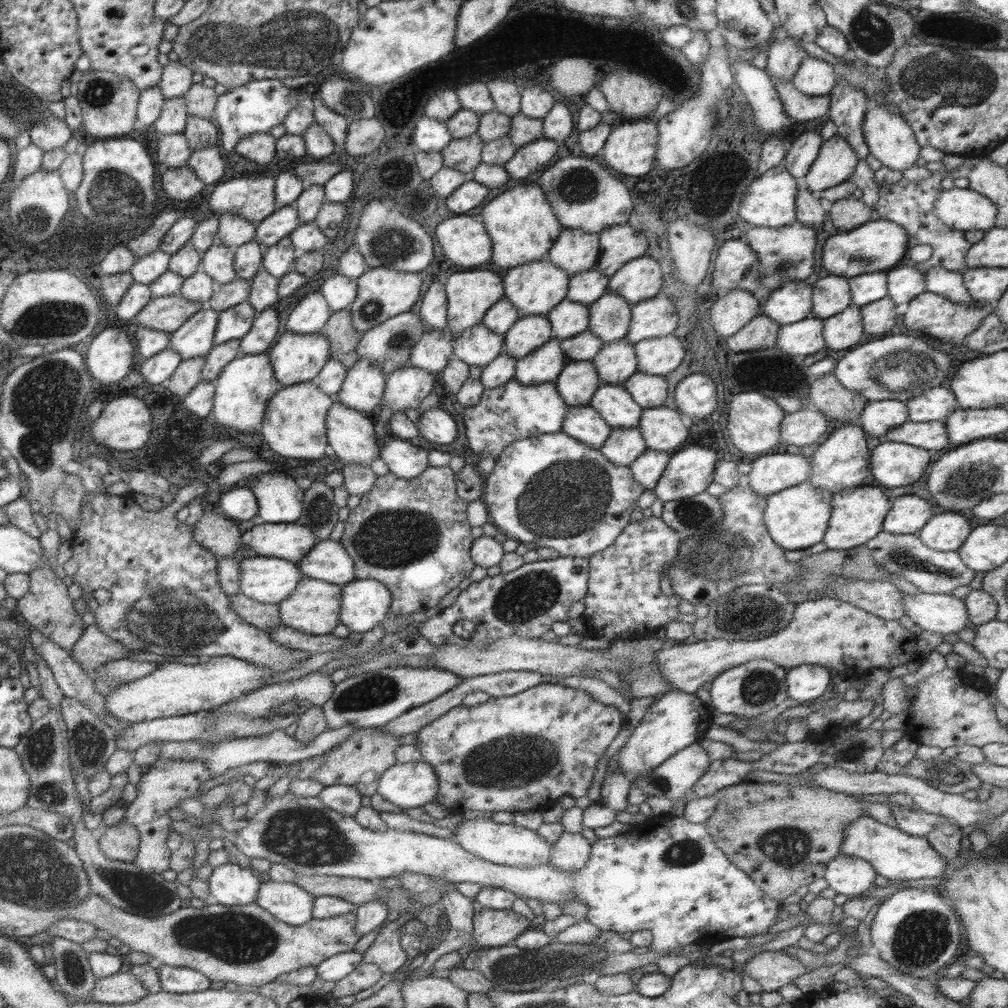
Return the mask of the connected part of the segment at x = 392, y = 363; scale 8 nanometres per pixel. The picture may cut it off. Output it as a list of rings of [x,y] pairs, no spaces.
[[[411,311],[393,316],[363,333],[357,348],[359,358],[371,360],[374,366],[378,366],[382,372],[389,375],[394,370],[409,365],[412,347],[421,339],[423,334],[424,326],[420,316]]]

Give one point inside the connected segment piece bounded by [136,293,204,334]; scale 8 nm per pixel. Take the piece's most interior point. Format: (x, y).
(168, 313)

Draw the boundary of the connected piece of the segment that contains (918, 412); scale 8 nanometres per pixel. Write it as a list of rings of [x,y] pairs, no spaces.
[[[940,385],[927,389],[905,402],[909,408],[909,420],[912,422],[945,422],[947,416],[956,410],[958,401],[952,389]]]

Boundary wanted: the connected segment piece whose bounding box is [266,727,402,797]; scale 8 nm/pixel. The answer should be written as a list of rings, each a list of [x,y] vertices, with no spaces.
[[[358,728],[356,733],[350,736],[348,741],[320,756],[314,756],[306,761],[296,762],[296,764],[278,763],[273,761],[269,764],[269,772],[266,776],[290,777],[294,779],[312,779],[320,781],[325,786],[348,785],[357,787],[363,796],[376,794],[382,774],[396,765],[396,748],[400,744],[400,736],[384,733],[378,728]]]

